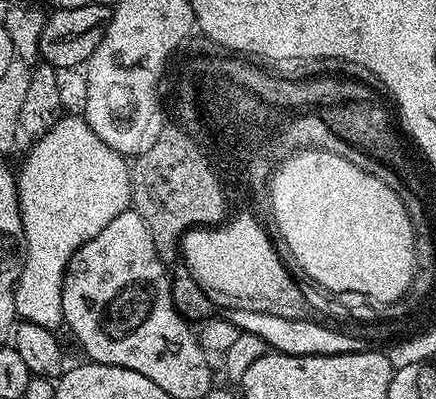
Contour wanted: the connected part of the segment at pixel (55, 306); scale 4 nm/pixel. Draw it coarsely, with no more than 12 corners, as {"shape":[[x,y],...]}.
{"shape":[[59,118],[16,180],[16,313],[64,323],[73,253],[132,198],[130,163]]}

